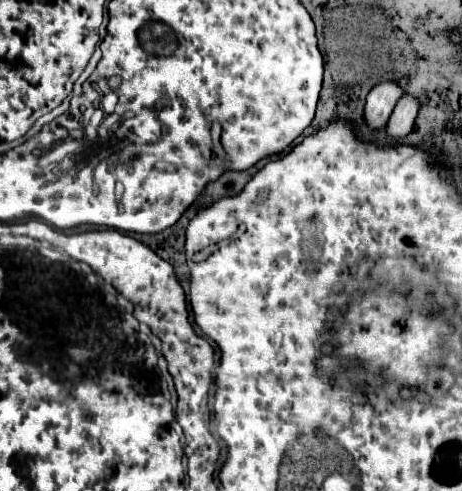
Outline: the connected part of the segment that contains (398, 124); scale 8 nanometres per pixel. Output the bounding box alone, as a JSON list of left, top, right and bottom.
[386,94,420,138]

